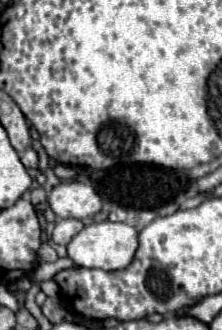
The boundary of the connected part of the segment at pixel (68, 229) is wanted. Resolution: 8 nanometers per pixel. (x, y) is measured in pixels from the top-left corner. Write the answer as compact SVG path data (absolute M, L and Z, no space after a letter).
M57 220L55 222L55 230L53 230L53 242L55 244L63 244L67 246L71 242L71 238L75 238L75 234L79 234L79 230L83 230L83 222L81 220Z

